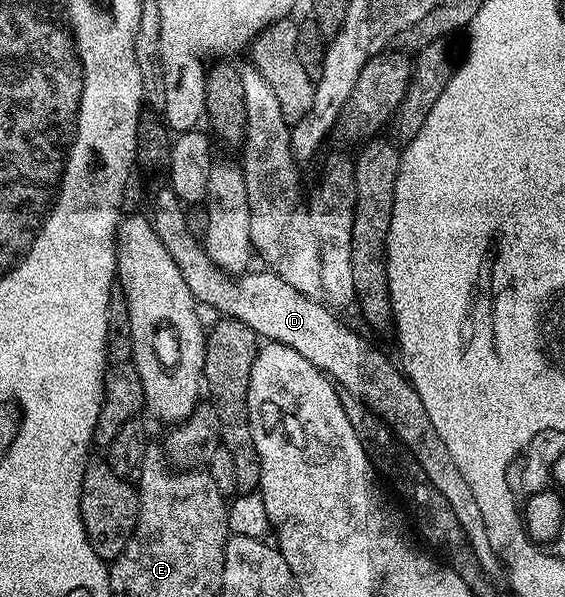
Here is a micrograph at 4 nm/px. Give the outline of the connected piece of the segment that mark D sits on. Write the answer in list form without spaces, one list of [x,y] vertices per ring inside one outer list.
[[[171,188],[164,189],[153,194],[151,221],[159,240],[163,240],[163,248],[171,252],[171,260],[175,260],[187,288],[191,288],[198,303],[202,307],[210,306],[218,310],[218,315],[247,324],[262,339],[295,348],[299,356],[311,360],[311,364],[328,374],[337,386],[347,388],[347,392],[354,394],[378,418],[382,418],[408,448],[419,468],[423,468],[427,480],[439,488],[443,500],[451,504],[451,512],[455,512],[483,572],[490,580],[504,579],[507,570],[503,562],[501,566],[501,558],[493,547],[493,538],[489,535],[490,519],[480,511],[479,500],[471,496],[471,488],[467,480],[463,480],[463,472],[455,468],[455,460],[451,460],[451,452],[447,452],[447,444],[443,444],[439,432],[435,432],[435,424],[431,424],[431,416],[427,416],[427,408],[423,408],[423,400],[419,400],[419,392],[413,383],[394,363],[394,367],[389,363],[383,351],[376,350],[363,335],[356,334],[347,323],[340,322],[324,301],[309,298],[291,288],[287,280],[272,270],[253,268],[234,276],[219,269],[207,256],[204,245],[187,230],[186,207],[177,193]]]

